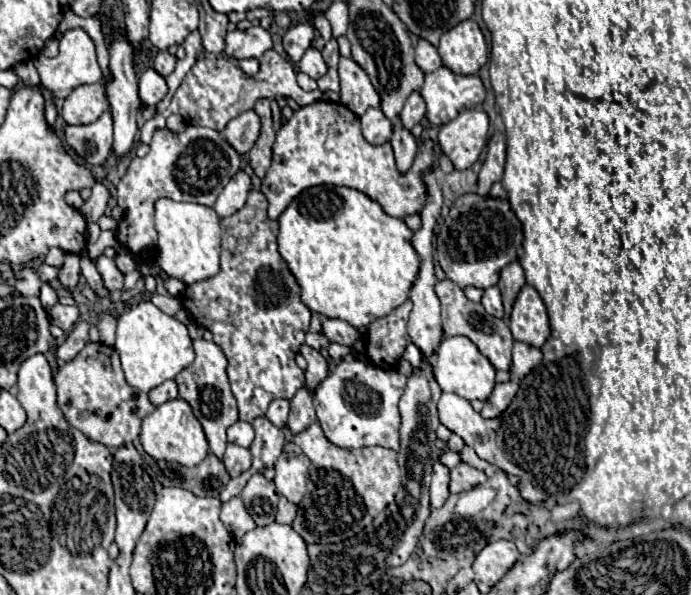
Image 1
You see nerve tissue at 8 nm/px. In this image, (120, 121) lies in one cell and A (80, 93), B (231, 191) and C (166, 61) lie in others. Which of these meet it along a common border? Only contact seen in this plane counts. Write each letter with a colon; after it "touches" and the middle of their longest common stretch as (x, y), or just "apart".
A: touches (105, 96)
B: apart
C: apart

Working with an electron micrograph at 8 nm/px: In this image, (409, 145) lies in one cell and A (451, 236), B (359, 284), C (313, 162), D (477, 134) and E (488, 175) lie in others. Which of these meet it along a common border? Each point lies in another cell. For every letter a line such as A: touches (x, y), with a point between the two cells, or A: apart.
A: apart
B: apart
C: touches (395, 160)
D: apart
E: apart

